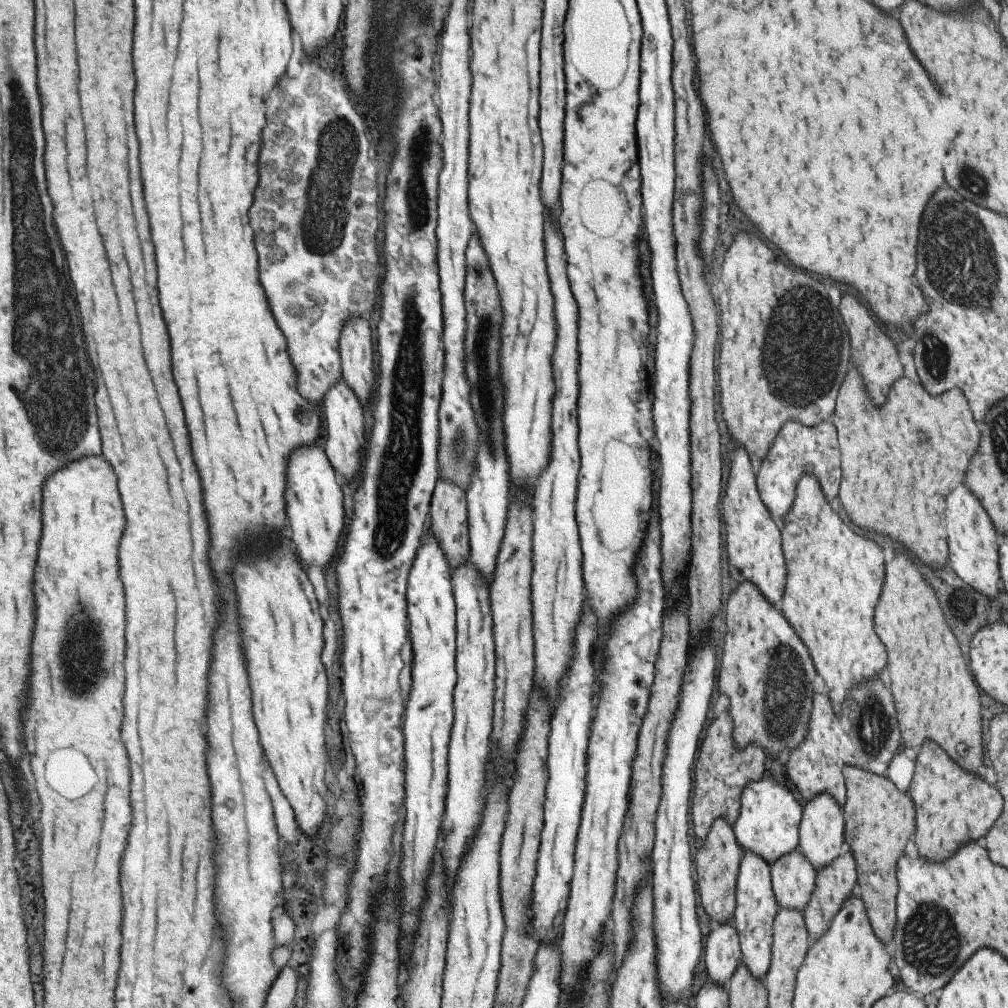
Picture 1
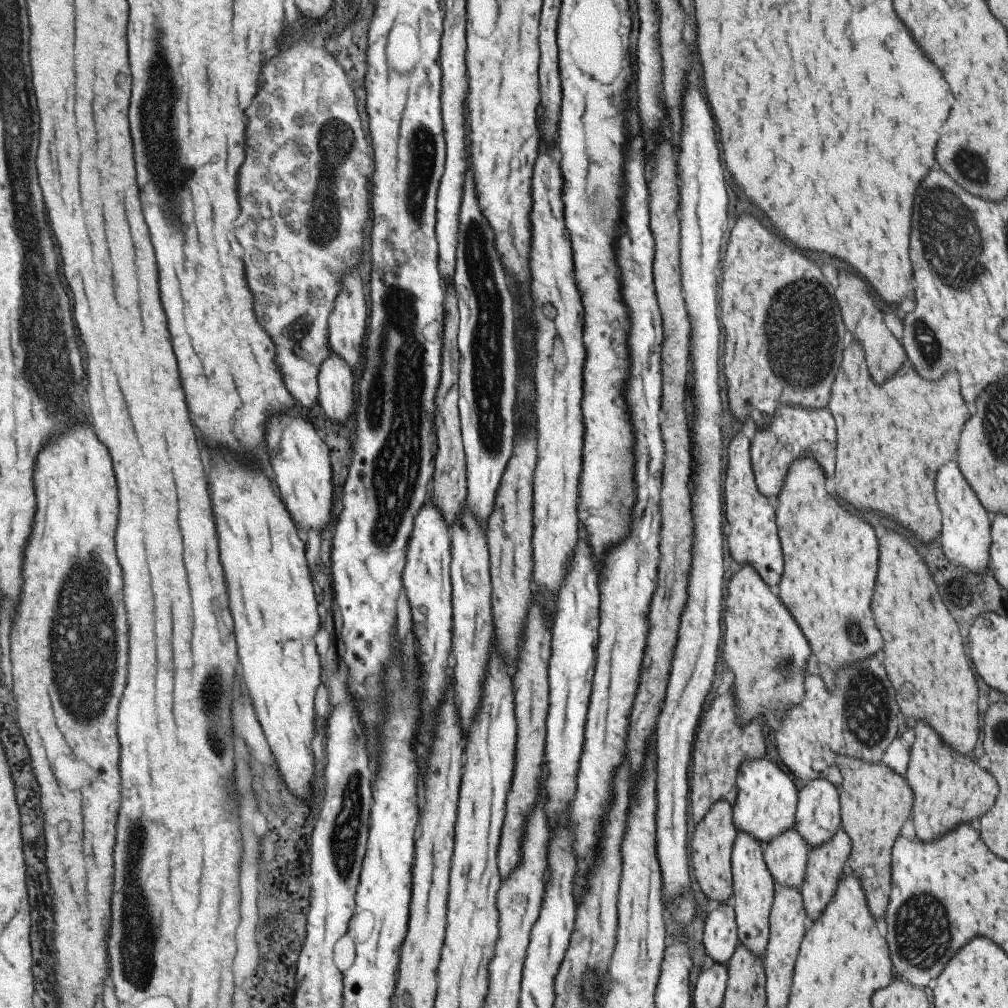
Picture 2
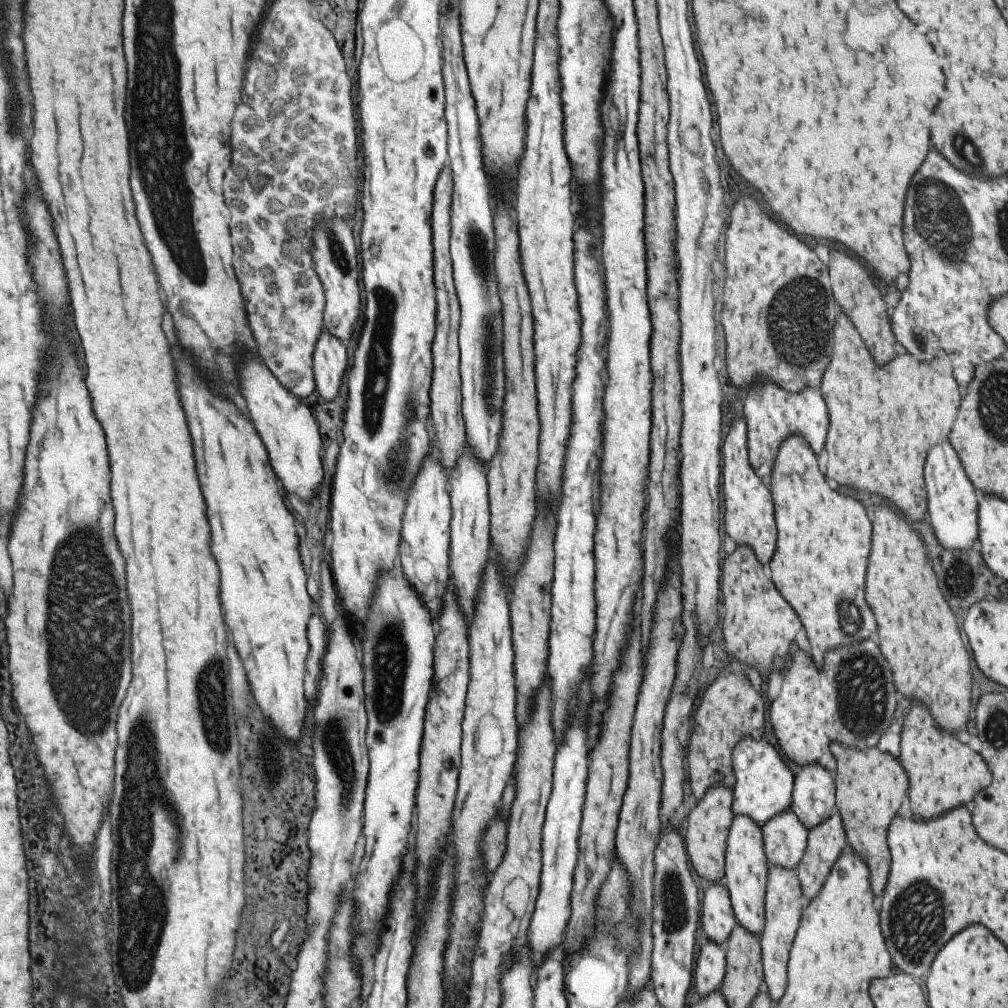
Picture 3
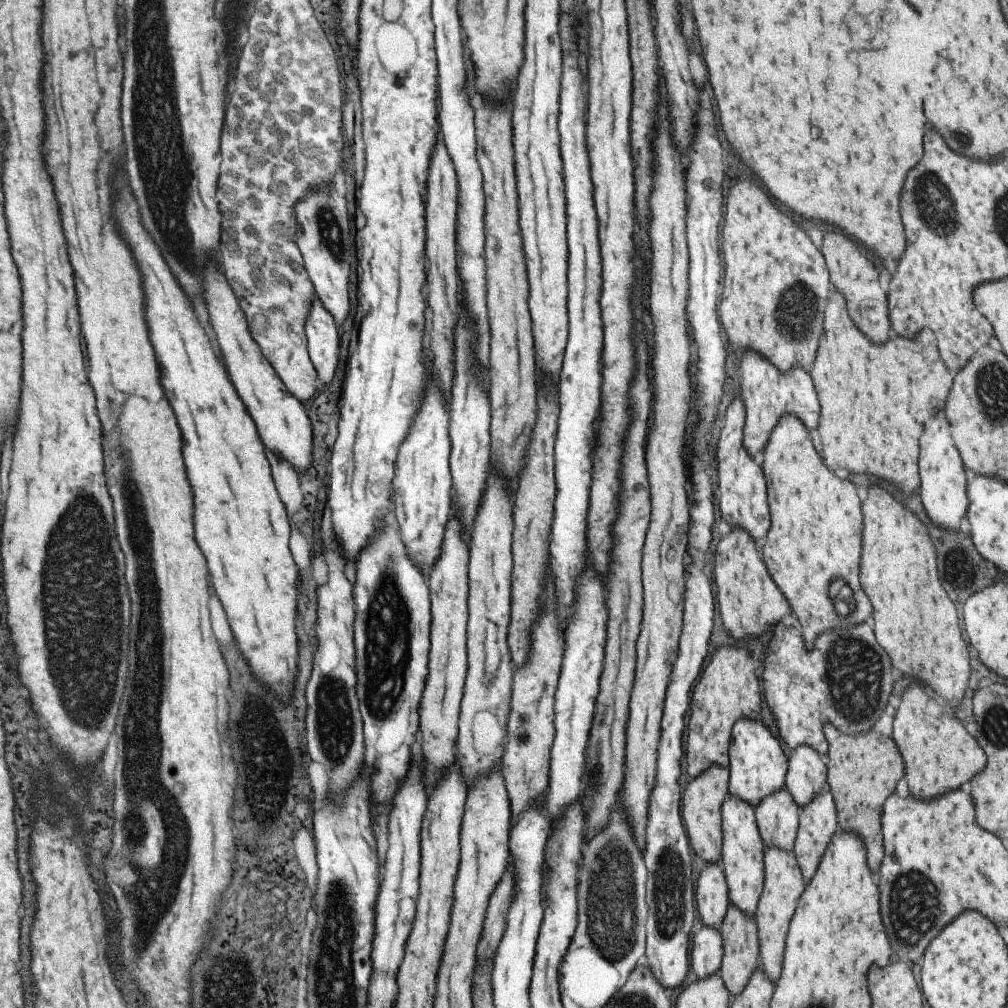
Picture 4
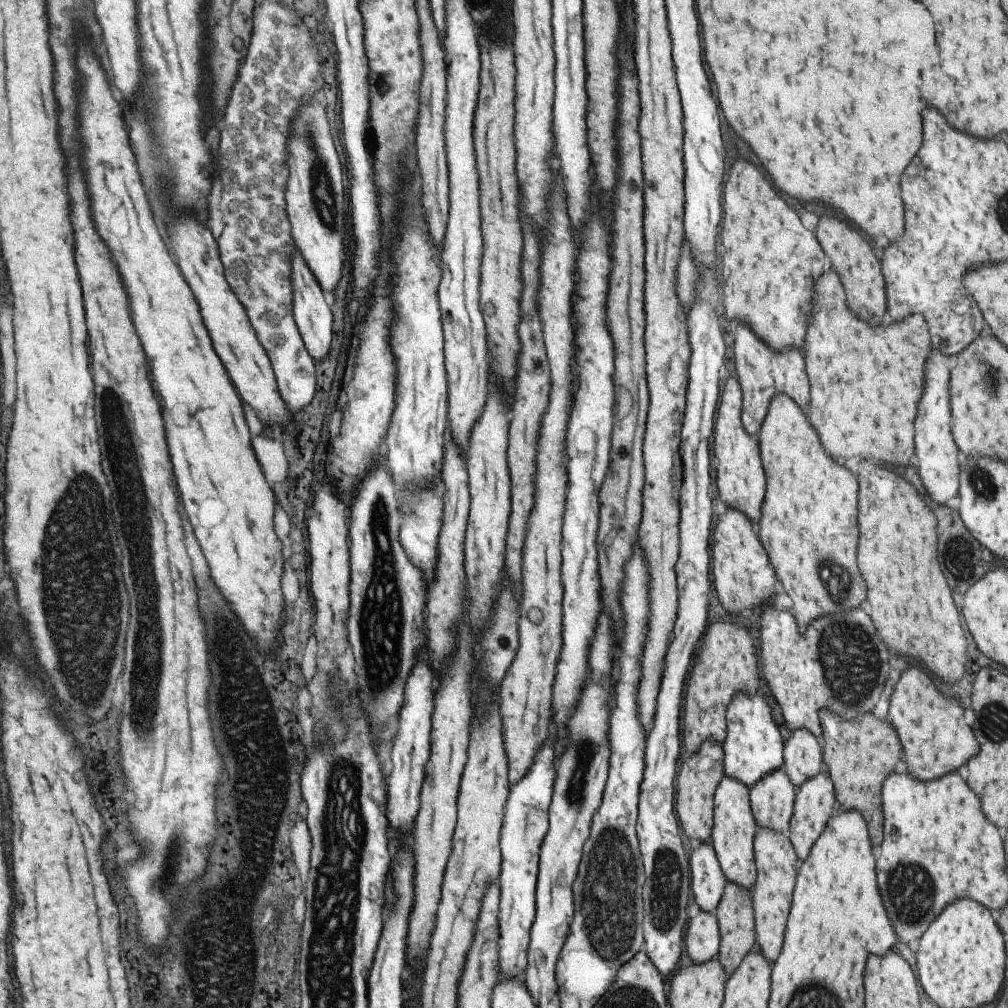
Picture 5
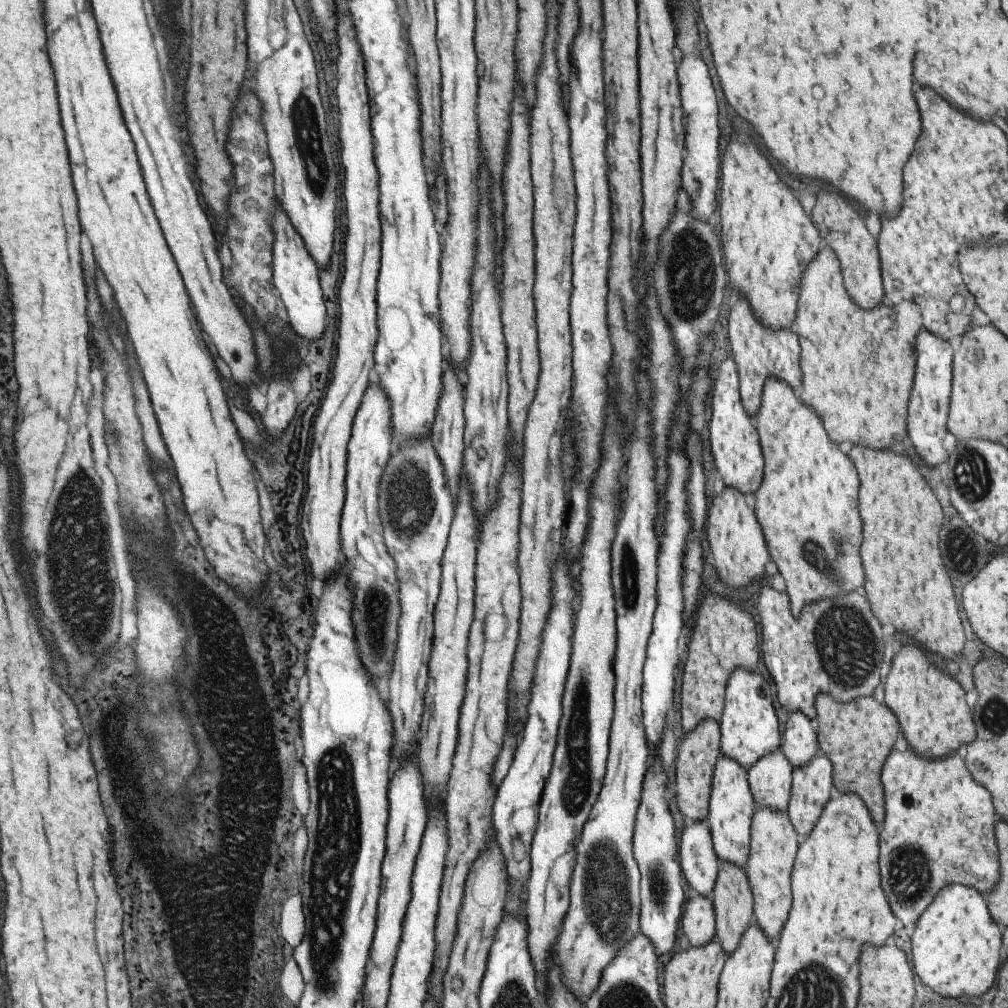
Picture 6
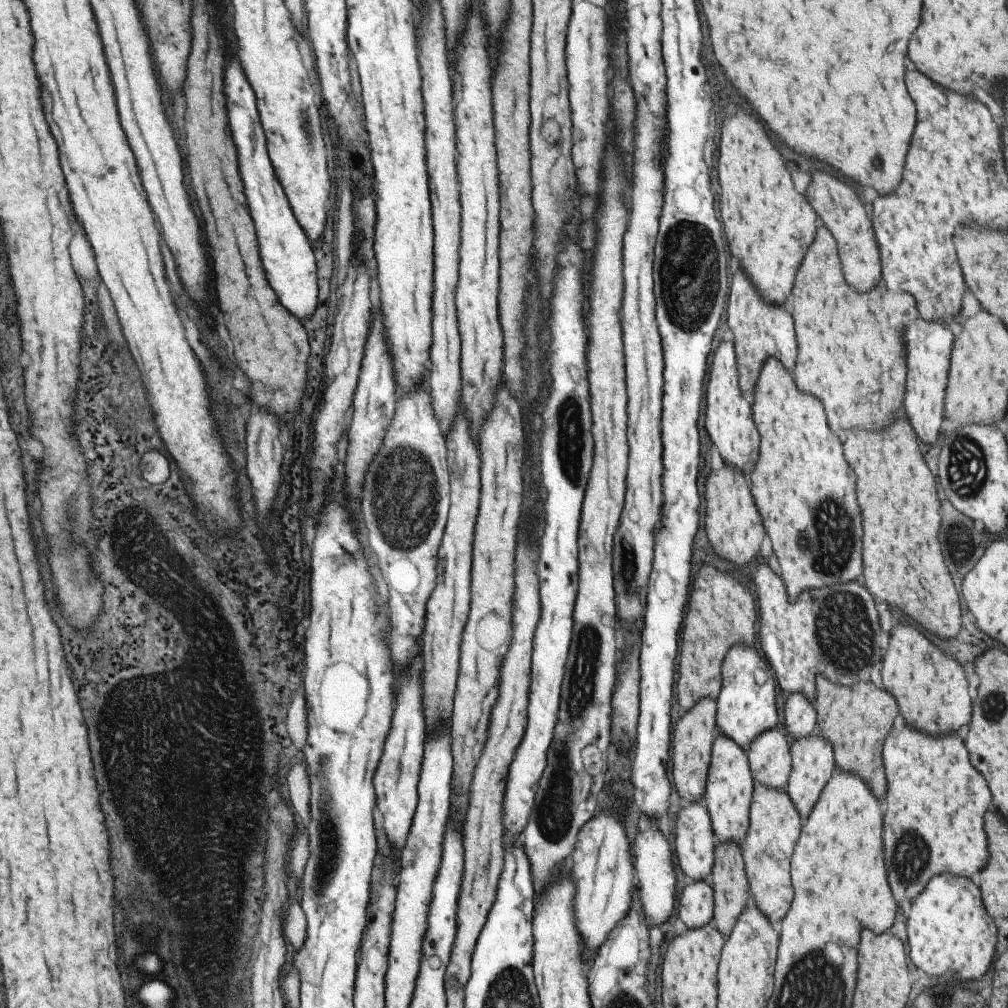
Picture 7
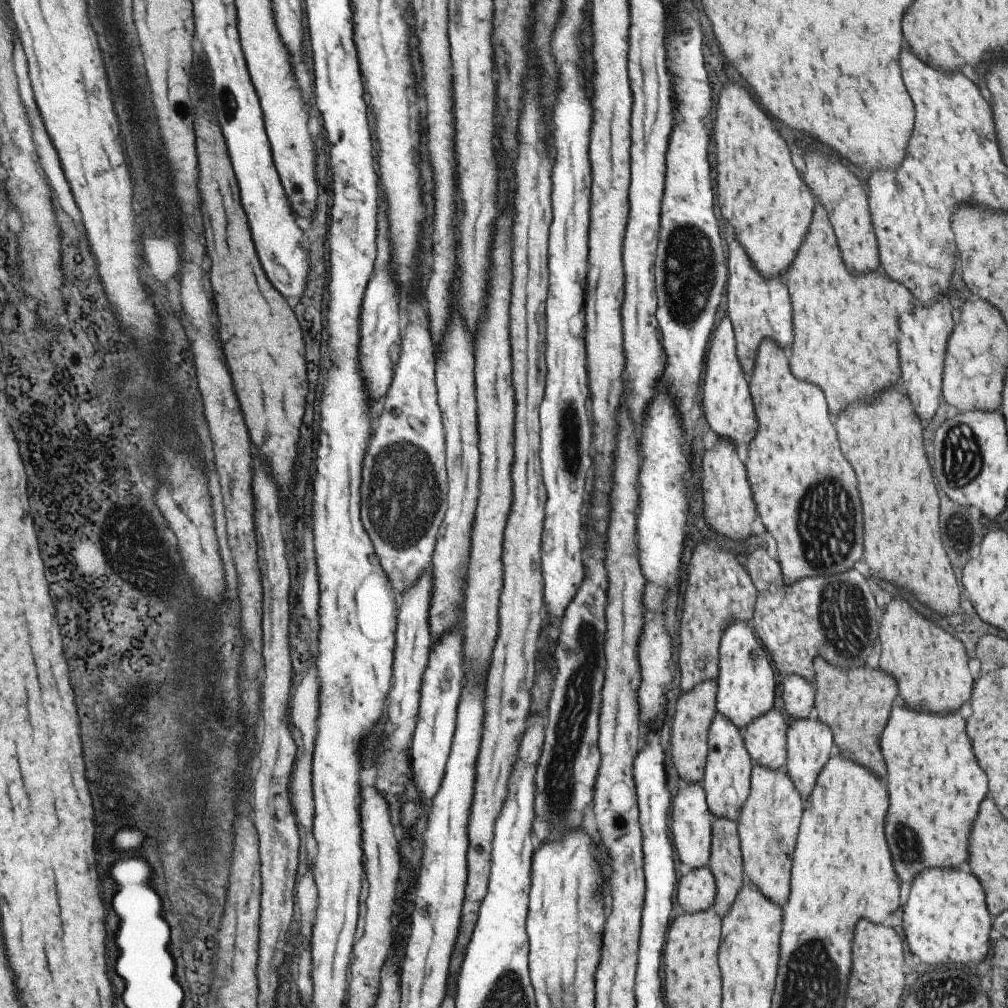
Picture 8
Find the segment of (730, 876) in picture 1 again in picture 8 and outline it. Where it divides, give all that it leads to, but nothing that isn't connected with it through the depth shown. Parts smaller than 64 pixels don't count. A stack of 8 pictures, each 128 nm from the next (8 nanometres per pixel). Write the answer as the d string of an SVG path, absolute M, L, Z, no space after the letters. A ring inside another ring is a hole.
M705 680L693 690L680 694L675 704L675 714L671 722L670 745L673 766L681 784L700 783L707 756L707 731L716 713L716 680Z

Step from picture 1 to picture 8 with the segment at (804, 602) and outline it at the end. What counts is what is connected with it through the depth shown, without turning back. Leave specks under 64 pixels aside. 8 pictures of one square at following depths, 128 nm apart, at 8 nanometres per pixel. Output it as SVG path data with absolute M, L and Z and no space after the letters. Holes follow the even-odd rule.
M765 338L757 347L748 391L757 421L757 432L746 450L745 468L756 514L763 528L775 540L777 562L785 586L803 576L831 576L845 572L861 558L861 508L855 474L841 456L823 392L809 382L797 380L787 366L787 353L776 342Z

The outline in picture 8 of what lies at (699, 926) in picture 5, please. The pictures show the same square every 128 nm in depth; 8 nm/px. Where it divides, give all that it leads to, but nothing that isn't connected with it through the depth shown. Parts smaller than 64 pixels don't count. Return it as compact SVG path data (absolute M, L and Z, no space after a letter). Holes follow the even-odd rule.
M708 867L696 868L681 875L675 890L677 904L687 914L697 914L712 908L715 898L715 881Z

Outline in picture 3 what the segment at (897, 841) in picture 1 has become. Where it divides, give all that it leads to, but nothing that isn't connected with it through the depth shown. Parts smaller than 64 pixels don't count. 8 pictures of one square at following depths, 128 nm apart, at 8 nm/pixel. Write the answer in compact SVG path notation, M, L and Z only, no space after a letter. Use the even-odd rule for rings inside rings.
M838 742L829 744L835 762L835 810L844 828L847 846L863 858L869 873L869 890L879 894L887 882L889 870L889 850L887 829L891 820L897 816L897 808L907 791L907 775L903 767L887 752L879 752L877 747L855 750L841 746Z

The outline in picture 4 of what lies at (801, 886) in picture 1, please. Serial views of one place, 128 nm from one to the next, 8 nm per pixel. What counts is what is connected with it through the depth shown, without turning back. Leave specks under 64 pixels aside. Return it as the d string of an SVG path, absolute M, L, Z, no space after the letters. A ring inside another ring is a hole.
M786 787L765 796L752 810L763 845L793 852L799 824L798 806L791 800Z

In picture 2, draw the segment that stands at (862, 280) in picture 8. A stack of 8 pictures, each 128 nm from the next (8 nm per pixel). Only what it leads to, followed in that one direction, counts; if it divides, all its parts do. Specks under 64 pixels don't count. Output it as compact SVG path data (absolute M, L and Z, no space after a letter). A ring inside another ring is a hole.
M851 342L841 356L831 384L827 408L835 420L835 492L857 504L891 516L895 522L929 542L941 530L941 516L933 496L935 468L943 458L957 458L957 442L969 418L961 400L958 374L943 374L937 382L921 378L911 366L901 366L893 378L875 386L867 374L863 350Z

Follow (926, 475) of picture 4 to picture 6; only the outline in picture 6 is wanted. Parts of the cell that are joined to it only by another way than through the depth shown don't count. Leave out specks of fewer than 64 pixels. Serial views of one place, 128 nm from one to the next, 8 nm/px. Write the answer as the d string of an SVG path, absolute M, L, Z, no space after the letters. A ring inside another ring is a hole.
M924 327L915 334L915 378L907 402L907 436L915 452L929 464L941 464L947 460L948 452L941 448L945 434L952 375L951 346L945 340L929 334Z

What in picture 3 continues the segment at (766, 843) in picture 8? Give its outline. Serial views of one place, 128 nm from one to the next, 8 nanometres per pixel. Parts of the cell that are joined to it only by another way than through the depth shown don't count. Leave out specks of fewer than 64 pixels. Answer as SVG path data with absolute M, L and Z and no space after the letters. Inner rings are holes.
M770 865L767 871L767 884L765 887L764 925L761 934L757 937L760 942L763 988L773 1004L779 1000L779 996L783 994L783 988L785 988L789 949L801 920L804 903L805 899L801 894L796 871Z

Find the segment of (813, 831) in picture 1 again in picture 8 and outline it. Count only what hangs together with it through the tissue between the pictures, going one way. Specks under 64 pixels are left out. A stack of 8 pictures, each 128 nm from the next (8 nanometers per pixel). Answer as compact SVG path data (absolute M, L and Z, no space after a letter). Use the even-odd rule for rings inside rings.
M789 674L781 684L783 708L791 720L805 720L811 716L815 689L801 676Z

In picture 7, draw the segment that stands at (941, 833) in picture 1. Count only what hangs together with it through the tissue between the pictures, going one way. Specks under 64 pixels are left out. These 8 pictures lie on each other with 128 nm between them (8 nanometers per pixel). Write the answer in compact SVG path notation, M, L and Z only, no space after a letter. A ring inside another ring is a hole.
M897 624L889 632L887 652L881 660L881 682L885 692L897 700L898 712L903 714L907 726L913 726L921 734L949 736L961 724L969 722L971 700L967 694L967 680L959 662L935 644L931 644L923 632L911 624Z

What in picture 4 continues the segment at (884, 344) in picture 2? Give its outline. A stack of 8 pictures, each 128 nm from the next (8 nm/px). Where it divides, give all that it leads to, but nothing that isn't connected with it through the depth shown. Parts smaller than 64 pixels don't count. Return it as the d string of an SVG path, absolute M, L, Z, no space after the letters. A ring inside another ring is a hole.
M825 232L823 234L823 244L821 244L821 254L828 270L831 288L841 294L845 300L849 318L853 324L871 340L871 342L885 342L887 330L890 322L888 320L888 308L886 304L885 292L879 286L879 274L875 266L867 260L864 252L859 250L859 246L843 236L841 232Z

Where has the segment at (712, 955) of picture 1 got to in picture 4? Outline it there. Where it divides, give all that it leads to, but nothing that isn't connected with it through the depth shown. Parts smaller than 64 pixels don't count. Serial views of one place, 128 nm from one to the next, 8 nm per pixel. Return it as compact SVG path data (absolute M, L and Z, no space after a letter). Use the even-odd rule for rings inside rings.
M719 863L706 864L695 882L696 914L700 916L703 925L719 930L728 904L728 888L722 868Z

